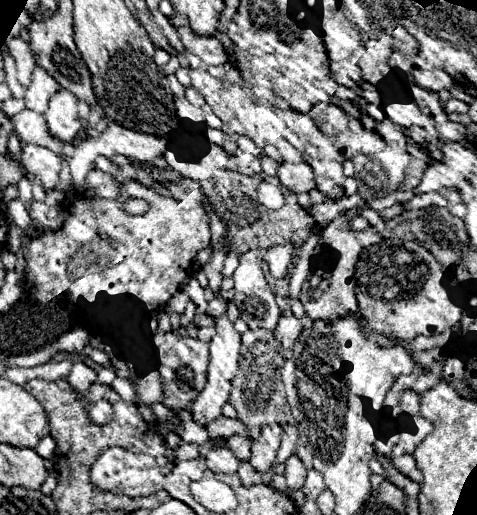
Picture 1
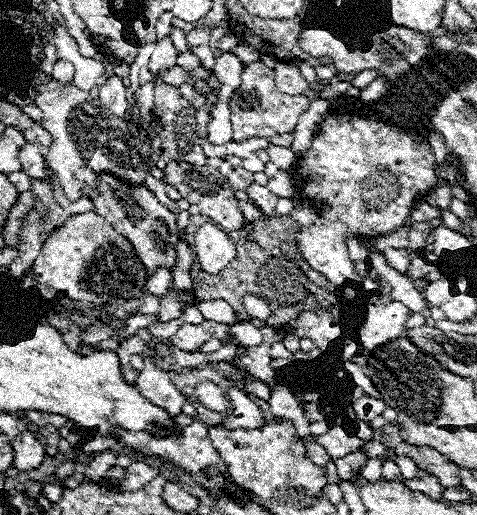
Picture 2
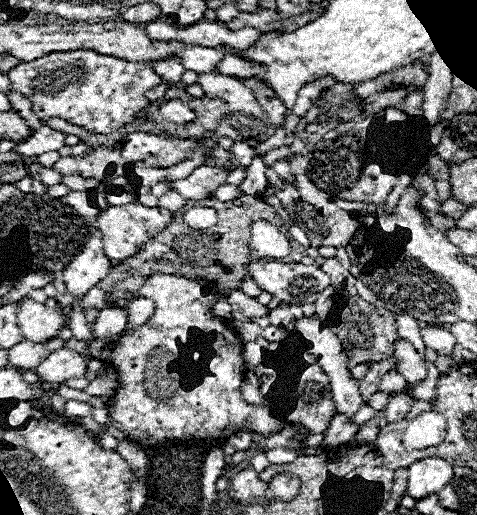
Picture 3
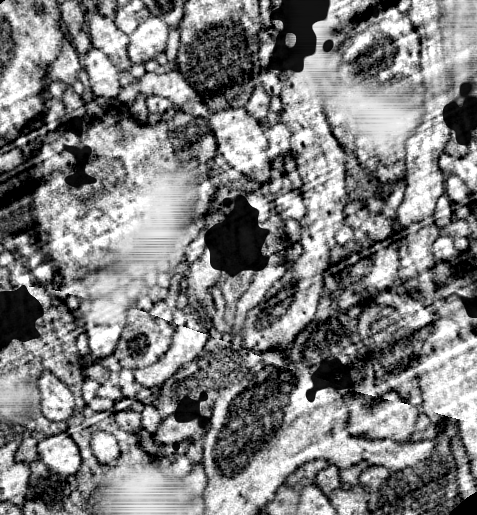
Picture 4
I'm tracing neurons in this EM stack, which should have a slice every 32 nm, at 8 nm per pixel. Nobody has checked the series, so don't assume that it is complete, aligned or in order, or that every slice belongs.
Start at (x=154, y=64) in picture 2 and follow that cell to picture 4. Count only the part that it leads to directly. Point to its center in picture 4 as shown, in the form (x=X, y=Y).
(x=181, y=427)

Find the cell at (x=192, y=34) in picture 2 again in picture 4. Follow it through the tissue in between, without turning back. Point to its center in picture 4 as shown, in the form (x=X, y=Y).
(x=129, y=420)

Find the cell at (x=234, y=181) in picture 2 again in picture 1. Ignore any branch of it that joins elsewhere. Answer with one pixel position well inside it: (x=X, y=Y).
(x=217, y=305)

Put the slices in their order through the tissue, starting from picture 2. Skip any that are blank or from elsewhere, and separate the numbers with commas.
2, 3, 1, 4

